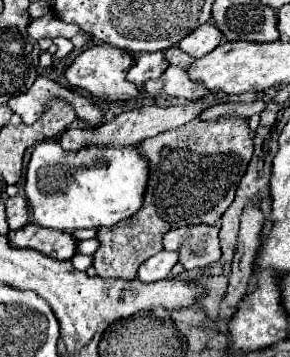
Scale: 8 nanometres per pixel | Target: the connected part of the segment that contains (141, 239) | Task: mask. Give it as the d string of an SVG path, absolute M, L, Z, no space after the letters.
M218 118L210 122L192 120L182 128L166 130L160 132L158 136L152 136L150 140L142 140L142 144L138 144L138 152L142 154L142 158L148 160L150 168L148 186L144 192L144 204L134 216L130 216L130 220L122 220L122 224L116 224L114 228L98 228L96 240L100 242L100 248L98 252L94 252L94 262L92 262L96 274L102 278L114 276L114 278L132 280L136 278L138 266L162 250L162 236L166 232L190 224L218 224L228 204L234 200L234 192L252 158L254 146L250 134L252 132L244 118Z

